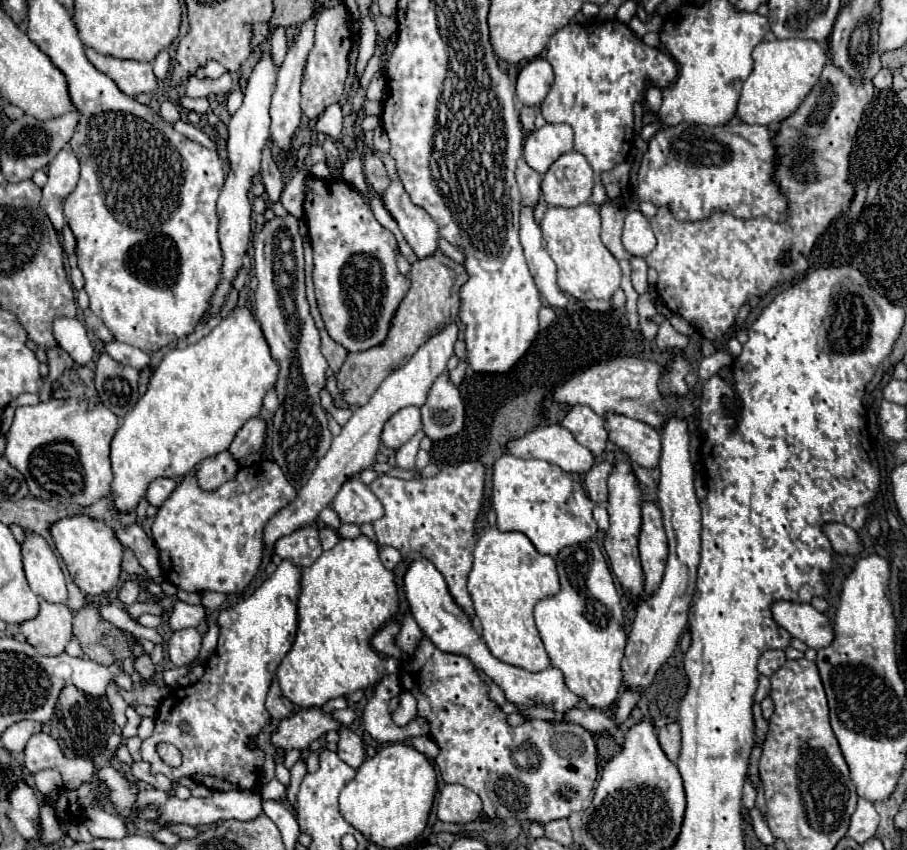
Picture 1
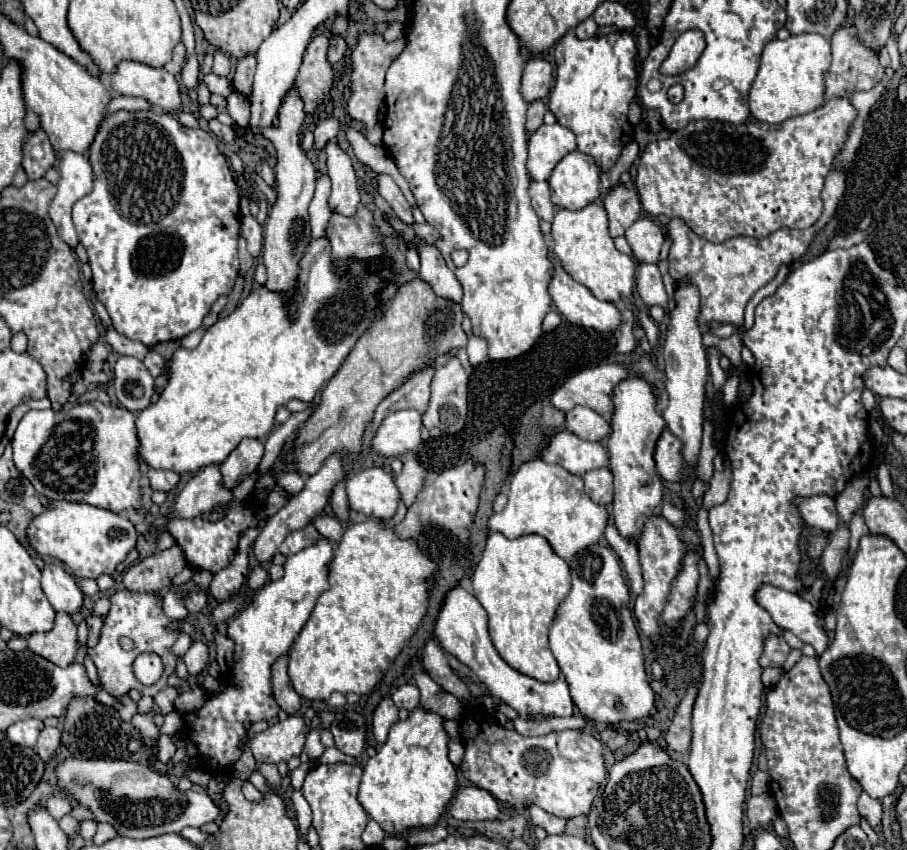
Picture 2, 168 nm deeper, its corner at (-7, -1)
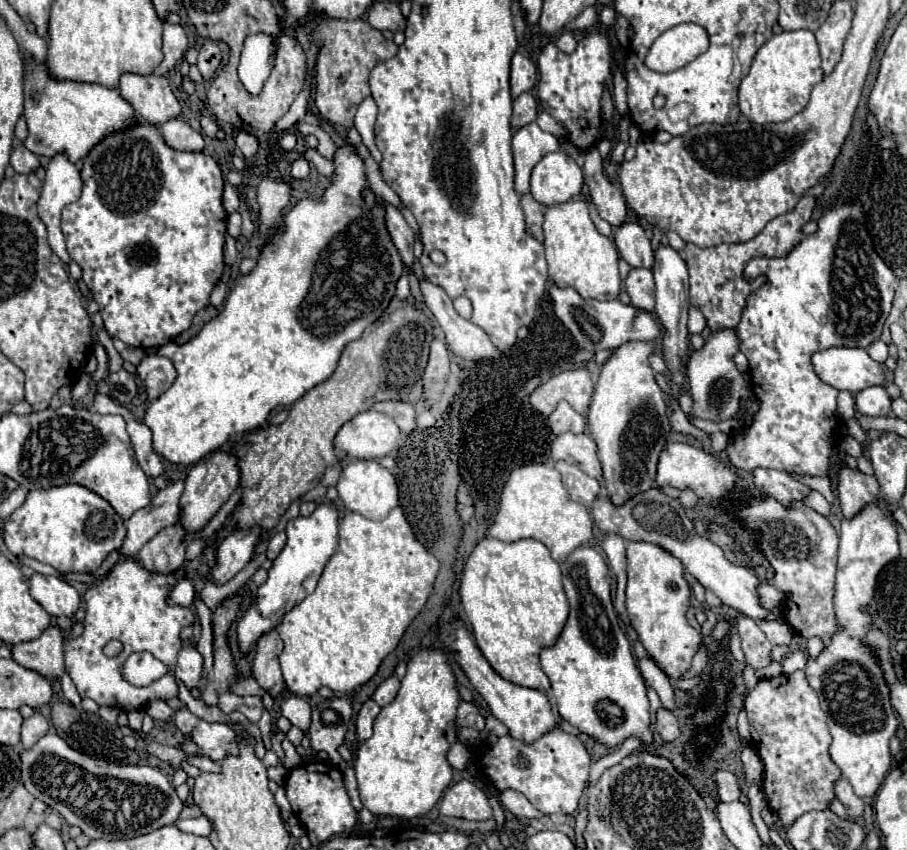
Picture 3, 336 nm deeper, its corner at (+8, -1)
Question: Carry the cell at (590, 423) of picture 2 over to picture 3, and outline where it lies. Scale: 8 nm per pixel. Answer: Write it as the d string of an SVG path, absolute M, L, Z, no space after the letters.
M559 403L557 409L547 417L547 423L555 435L561 433L583 433L585 431L585 417L577 413L569 403Z

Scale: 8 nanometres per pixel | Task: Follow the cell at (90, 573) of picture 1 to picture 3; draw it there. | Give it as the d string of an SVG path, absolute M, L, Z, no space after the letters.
M81 485L51 487L49 491L43 489L29 491L25 503L7 517L3 531L5 531L3 535L5 545L13 555L27 555L31 559L55 567L61 573L95 573L103 563L103 559L111 551L119 549L125 539L123 519L113 511L113 507L105 499L101 499L99 495Z

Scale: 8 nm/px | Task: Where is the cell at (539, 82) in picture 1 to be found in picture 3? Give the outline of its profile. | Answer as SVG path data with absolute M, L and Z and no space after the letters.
M521 53L513 55L511 61L511 97L519 97L525 91L531 91L537 81L537 67L529 57L523 57Z

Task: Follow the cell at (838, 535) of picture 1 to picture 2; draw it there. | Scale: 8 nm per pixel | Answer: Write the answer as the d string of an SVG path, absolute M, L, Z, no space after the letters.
M812 495L812 497L794 497L792 503L798 507L800 517L814 529L832 533L838 525L834 499L830 495Z

